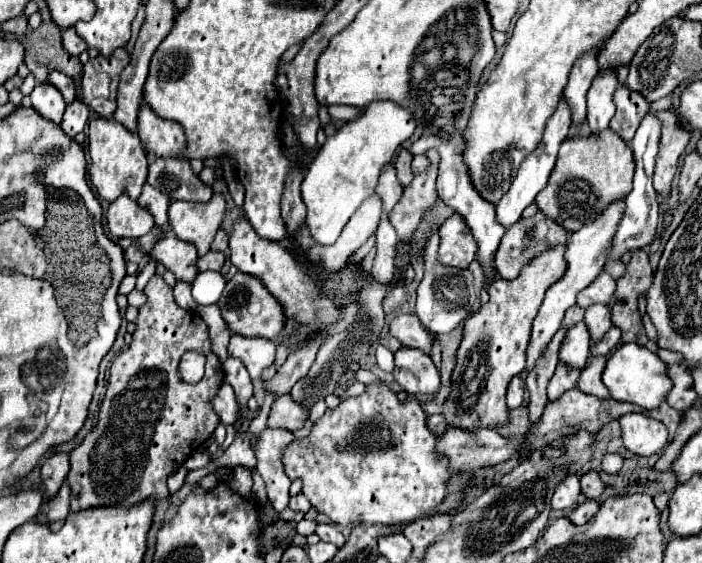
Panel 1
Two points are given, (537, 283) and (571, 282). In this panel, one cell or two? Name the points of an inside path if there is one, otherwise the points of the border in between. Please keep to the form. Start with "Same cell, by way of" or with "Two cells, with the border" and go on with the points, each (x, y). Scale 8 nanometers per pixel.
Two cells, with the border (526, 362), (526, 349), (531, 337), (531, 322), (540, 310), (546, 291), (566, 274), (565, 252), (567, 244)

